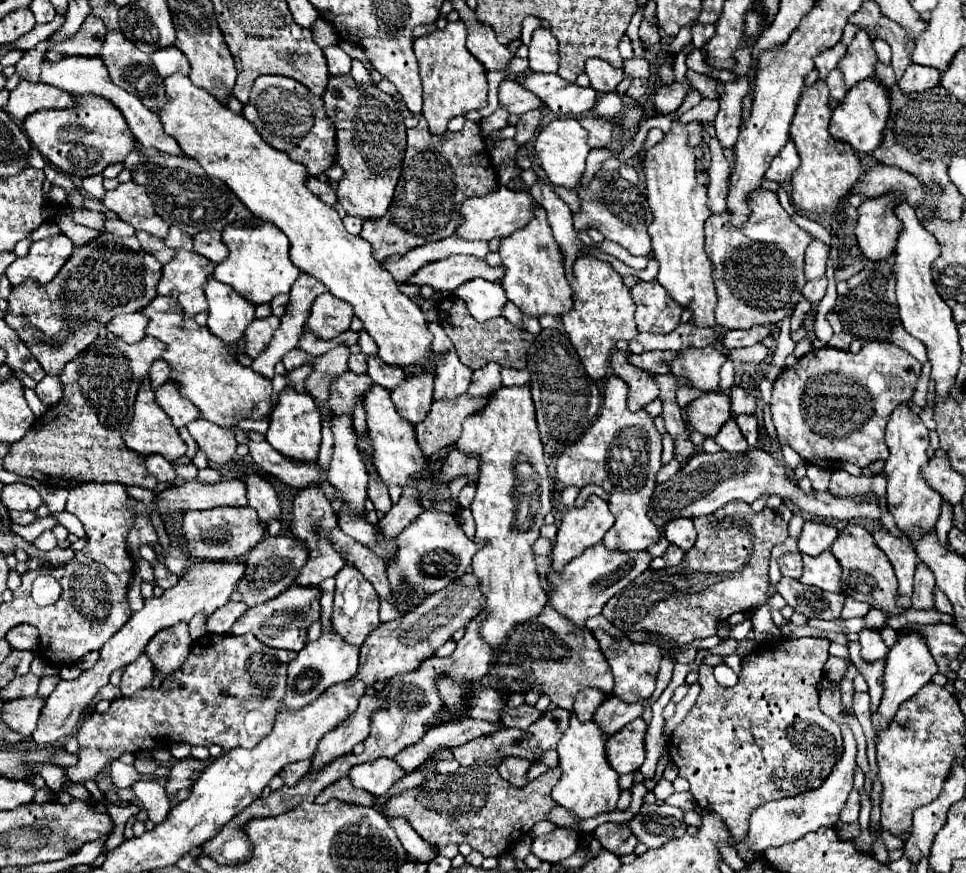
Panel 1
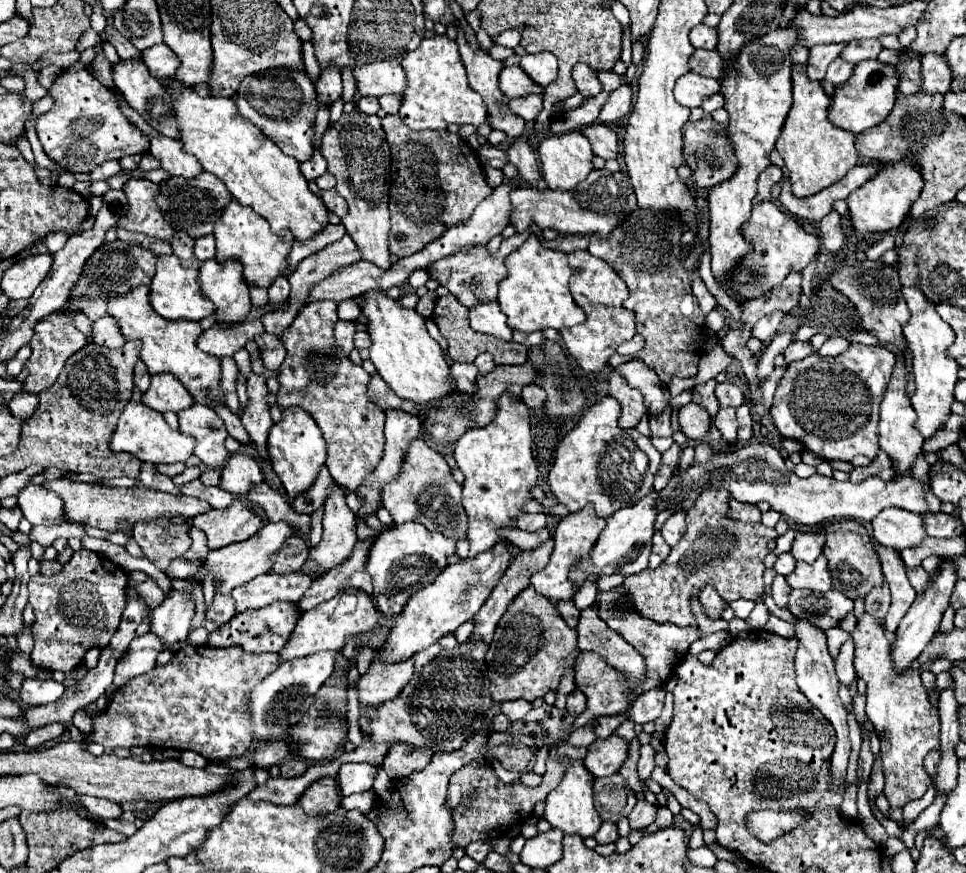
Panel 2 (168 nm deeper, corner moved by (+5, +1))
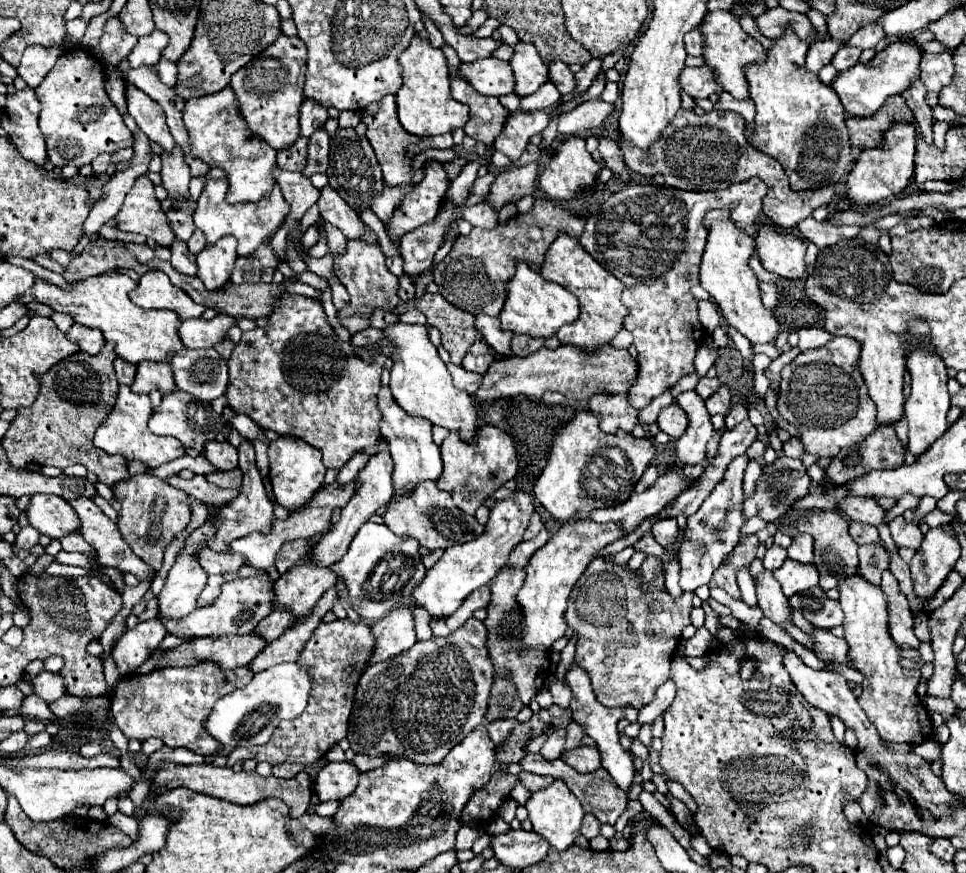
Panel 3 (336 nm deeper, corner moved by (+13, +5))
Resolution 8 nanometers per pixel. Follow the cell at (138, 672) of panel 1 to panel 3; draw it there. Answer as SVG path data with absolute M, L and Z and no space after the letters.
M159 618L139 622L135 628L127 630L113 648L117 668L127 676L133 674L143 664L143 660L159 646L165 634L167 630L163 630L163 622Z

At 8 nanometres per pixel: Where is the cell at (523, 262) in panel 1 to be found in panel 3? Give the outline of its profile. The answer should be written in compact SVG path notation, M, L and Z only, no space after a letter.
M525 262L517 264L517 272L511 282L507 282L507 300L499 314L503 330L511 330L515 334L525 334L531 338L551 338L565 324L575 322L579 316L577 298L567 292L563 286L555 282L547 282L539 272L533 272Z

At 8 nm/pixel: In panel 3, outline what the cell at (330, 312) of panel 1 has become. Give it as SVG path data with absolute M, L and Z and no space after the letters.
M281 294L279 296L279 302L275 302L275 312L271 312L269 316L269 322L265 328L255 328L255 330L249 330L249 332L243 332L241 334L241 340L235 344L235 350L231 352L229 356L229 386L227 386L227 392L225 392L225 398L227 398L227 406L233 410L233 412L239 412L239 414L245 414L249 416L259 428L263 430L273 430L281 436L293 436L293 438L301 438L303 442L309 442L313 448L321 450L323 454L323 464L327 468L335 468L335 470L341 470L345 466L345 462L355 456L357 450L365 448L365 446L373 446L377 440L379 440L379 406L375 402L375 394L379 392L381 388L381 366L377 364L369 364L365 362L361 356L357 356L357 348L351 344L351 342L343 342L339 340L339 336L333 332L333 328L329 326L327 322L327 316L321 308L321 302L315 300L315 298L305 298L305 296L295 296L295 294Z

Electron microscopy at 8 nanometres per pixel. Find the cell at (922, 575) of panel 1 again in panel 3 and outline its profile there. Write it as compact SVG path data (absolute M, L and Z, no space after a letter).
M903 516L893 518L889 522L889 530L891 530L891 536L897 546L909 546L913 550L917 550L921 546L921 540L923 540L921 530L917 528L917 524L907 522Z

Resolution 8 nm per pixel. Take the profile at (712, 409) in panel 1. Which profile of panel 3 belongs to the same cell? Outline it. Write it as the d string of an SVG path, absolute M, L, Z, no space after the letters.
M671 404L663 408L657 416L657 426L661 432L665 432L671 440L677 440L687 430L687 416L679 404Z

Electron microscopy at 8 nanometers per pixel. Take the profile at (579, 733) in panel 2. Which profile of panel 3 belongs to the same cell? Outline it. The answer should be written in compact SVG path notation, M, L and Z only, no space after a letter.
M555 730L555 734L551 734L551 738L547 738L547 742L543 744L543 750L539 752L543 758L547 758L547 760L555 760L555 758L559 758L561 756L561 752L565 750L563 748L563 744L565 744L565 734L567 734L567 730Z

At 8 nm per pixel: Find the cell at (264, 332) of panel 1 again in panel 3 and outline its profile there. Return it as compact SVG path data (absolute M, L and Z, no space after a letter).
M217 314L213 320L183 320L179 326L179 338L187 348L213 348L233 324L237 324L235 318L225 314Z

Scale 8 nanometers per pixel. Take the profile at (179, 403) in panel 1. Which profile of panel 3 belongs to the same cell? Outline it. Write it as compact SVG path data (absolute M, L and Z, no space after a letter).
M139 362L131 390L139 394L149 394L151 390L161 390L163 394L169 394L177 390L171 364L169 362Z

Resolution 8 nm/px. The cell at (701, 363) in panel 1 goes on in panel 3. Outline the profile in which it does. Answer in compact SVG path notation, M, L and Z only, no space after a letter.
M695 390L679 394L675 402L685 410L689 420L687 430L675 442L675 456L681 464L699 464L707 456L705 452L707 440L715 434L711 414L707 414L705 402L703 398L699 398Z

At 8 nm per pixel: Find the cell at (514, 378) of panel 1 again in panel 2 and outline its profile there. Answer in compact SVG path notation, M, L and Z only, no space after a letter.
M528 385L522 389L522 398L528 408L539 408L539 406L542 408L547 395L541 387Z

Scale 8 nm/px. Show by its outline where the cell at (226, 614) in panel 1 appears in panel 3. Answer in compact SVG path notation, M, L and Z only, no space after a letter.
M209 576L209 582L207 586L203 588L201 596L197 598L197 608L203 608L203 606L209 606L211 602L215 602L215 598L221 594L221 584L223 584L223 576Z

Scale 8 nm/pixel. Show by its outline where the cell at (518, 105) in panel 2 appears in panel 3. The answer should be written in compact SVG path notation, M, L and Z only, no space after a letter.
M545 82L535 94L521 98L521 106L519 106L519 110L525 110L525 112L547 110L547 108L555 106L555 104L559 102L559 98L561 98L559 90L557 90L551 82Z

